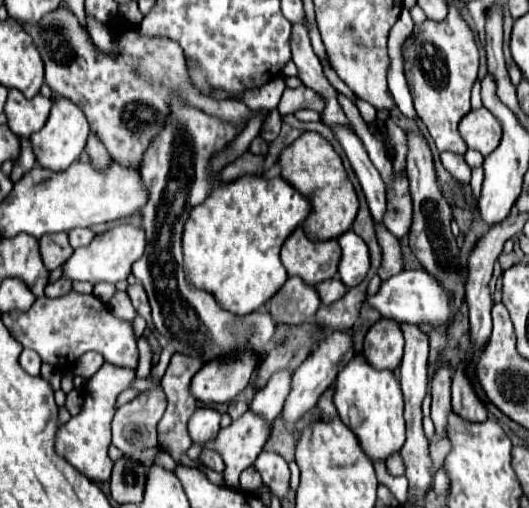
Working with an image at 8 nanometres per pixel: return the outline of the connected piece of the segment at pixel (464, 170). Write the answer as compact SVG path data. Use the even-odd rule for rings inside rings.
M444 151L444 153L440 153L440 159L442 159L442 165L454 175L454 179L462 181L462 185L470 183L470 171L472 169L464 161L464 155L454 155L450 151Z

